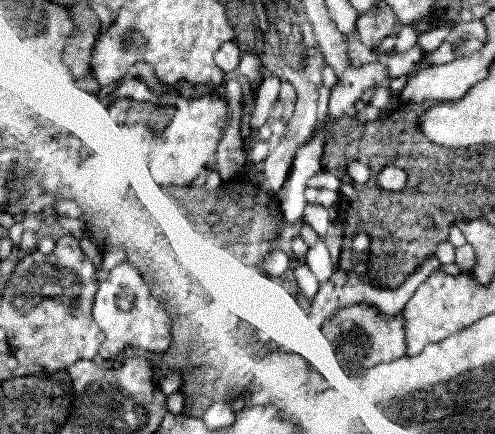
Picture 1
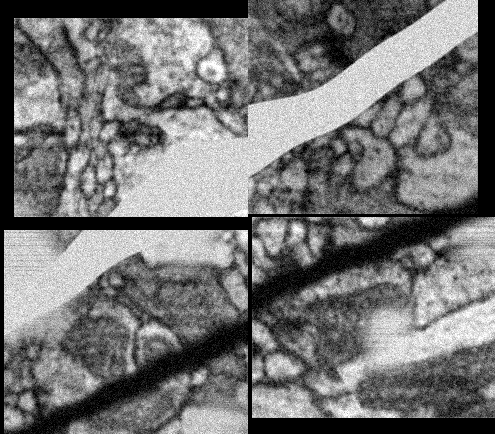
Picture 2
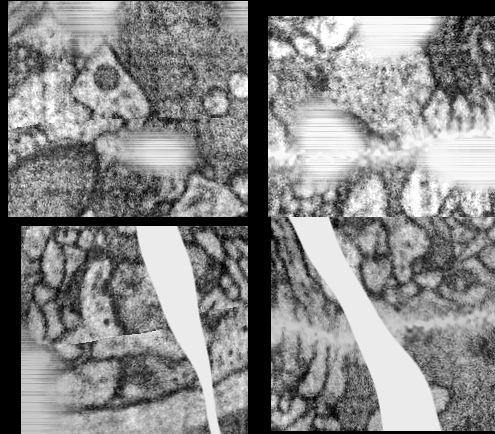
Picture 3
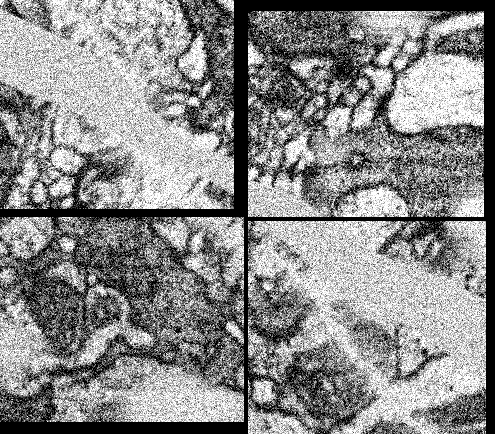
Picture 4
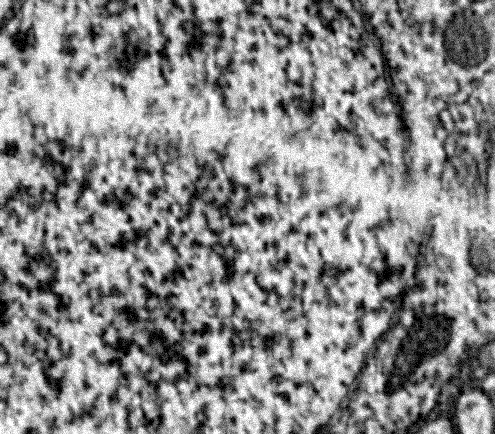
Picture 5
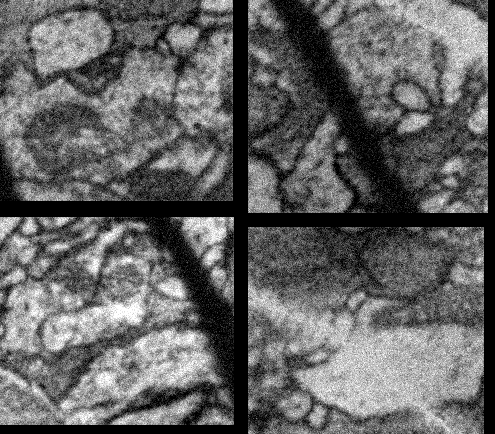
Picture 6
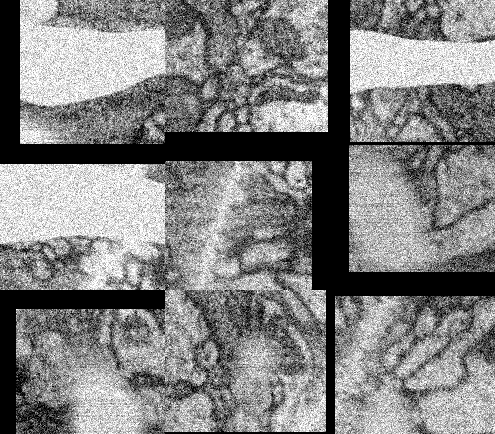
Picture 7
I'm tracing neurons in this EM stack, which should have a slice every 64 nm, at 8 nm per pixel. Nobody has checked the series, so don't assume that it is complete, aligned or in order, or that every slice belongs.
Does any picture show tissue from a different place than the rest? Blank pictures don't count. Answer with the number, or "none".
5

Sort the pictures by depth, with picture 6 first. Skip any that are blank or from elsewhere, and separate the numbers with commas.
6, 4, 2, 7, 1, 3

